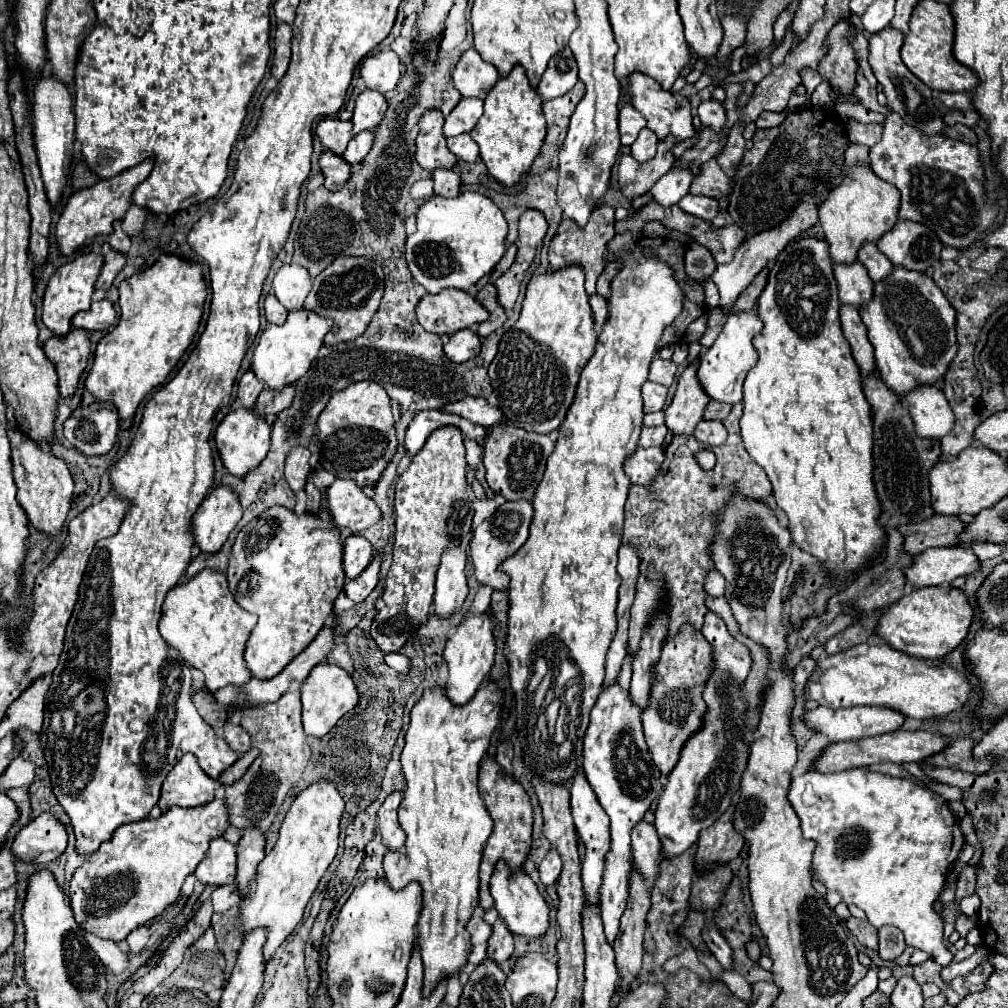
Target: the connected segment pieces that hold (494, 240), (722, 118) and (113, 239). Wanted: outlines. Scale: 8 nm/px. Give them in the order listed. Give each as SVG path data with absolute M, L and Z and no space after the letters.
M462 192L456 198L432 196L426 204L420 206L416 214L416 232L410 234L406 240L406 262L414 282L422 284L428 294L438 294L446 288L470 290L470 286L474 286L484 274L488 274L504 256L506 232L508 232L508 226L502 210L484 194Z
M710 98L708 102L702 102L698 106L698 116L702 126L714 126L714 130L718 130L718 126L726 126L726 110L722 110L720 100Z
M118 220L118 222L114 222L114 232L108 236L108 242L110 242L110 246L114 248L114 250L118 250L118 252L128 252L130 250L130 244L132 244L132 240L128 238L128 234L122 230L122 222Z

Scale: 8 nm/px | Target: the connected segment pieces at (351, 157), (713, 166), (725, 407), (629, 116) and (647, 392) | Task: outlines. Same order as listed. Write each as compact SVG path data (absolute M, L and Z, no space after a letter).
M364 130L362 134L356 134L352 138L352 142L348 144L346 152L344 152L344 160L350 162L350 164L356 164L356 162L362 162L362 158L370 152L370 146L374 144L374 132L372 130Z
M712 158L712 162L706 162L706 166L702 166L702 174L694 178L690 186L690 194L700 194L700 196L710 196L720 200L731 193L731 184L732 180L718 166L716 158Z
M708 402L704 418L706 420L724 420L732 410L732 404L722 404L722 402Z
M630 104L620 108L620 142L622 146L632 146L638 138L638 132L646 126L644 116Z
M646 382L642 386L642 398L644 398L644 412L658 412L666 404L666 394L668 390L662 384L656 382Z

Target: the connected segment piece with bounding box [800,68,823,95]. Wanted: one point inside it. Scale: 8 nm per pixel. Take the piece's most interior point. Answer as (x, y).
(811, 79)

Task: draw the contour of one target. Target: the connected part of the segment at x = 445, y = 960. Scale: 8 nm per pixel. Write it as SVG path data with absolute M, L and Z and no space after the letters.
M488 680L488 682L482 682L482 690L478 690L478 694L474 694L474 698L470 702L466 702L466 706L454 706L454 702L450 702L450 698L446 698L446 690L442 690L442 686L434 686L434 688L428 688L424 690L422 698L414 704L412 712L410 712L410 728L406 732L406 746L402 750L402 770L404 770L404 776L406 776L406 792L404 792L404 800L400 804L400 810L398 810L398 818L400 818L400 826L402 830L406 832L406 852L404 848L402 850L388 850L386 856L383 858L383 870L384 878L388 880L388 884L393 890L400 890L412 882L412 880L418 880L422 884L422 896L424 896L424 906L422 906L422 912L420 912L420 920L418 920L418 946L422 950L422 960L424 960L424 996L428 996L434 986L446 978L446 976L452 976L460 966L466 964L466 958L468 958L468 950L470 950L470 936L466 932L466 922L470 920L472 912L474 912L474 906L478 906L478 886L480 886L480 862L482 862L482 850L484 850L484 844L486 844L486 838L490 838L492 834L492 818L488 816L488 810L478 794L478 770L480 770L480 762L482 758L486 758L486 752L488 752L488 746L490 746L490 740L492 740L492 734L494 730L498 728L500 720L502 720L502 702L504 702L504 692L498 688L498 684L494 680Z

